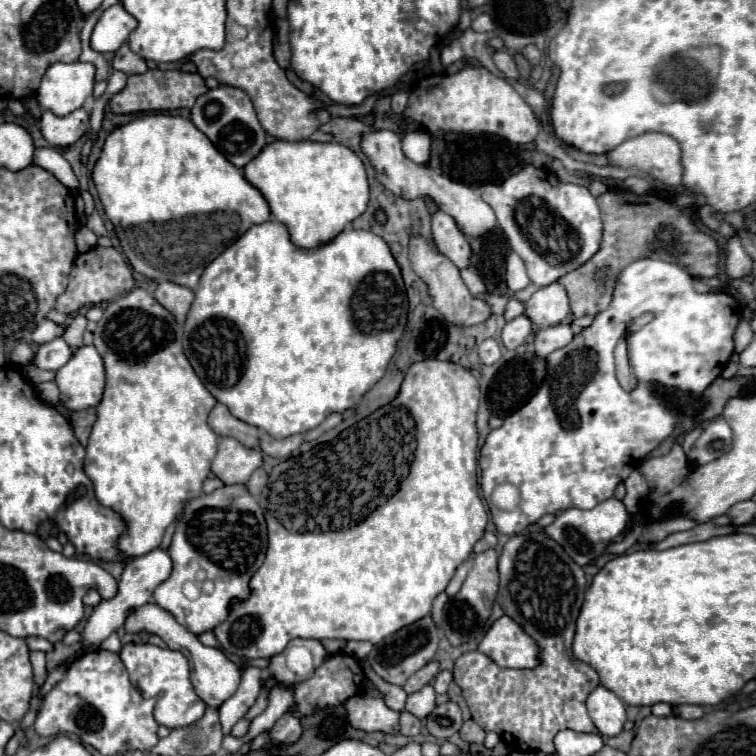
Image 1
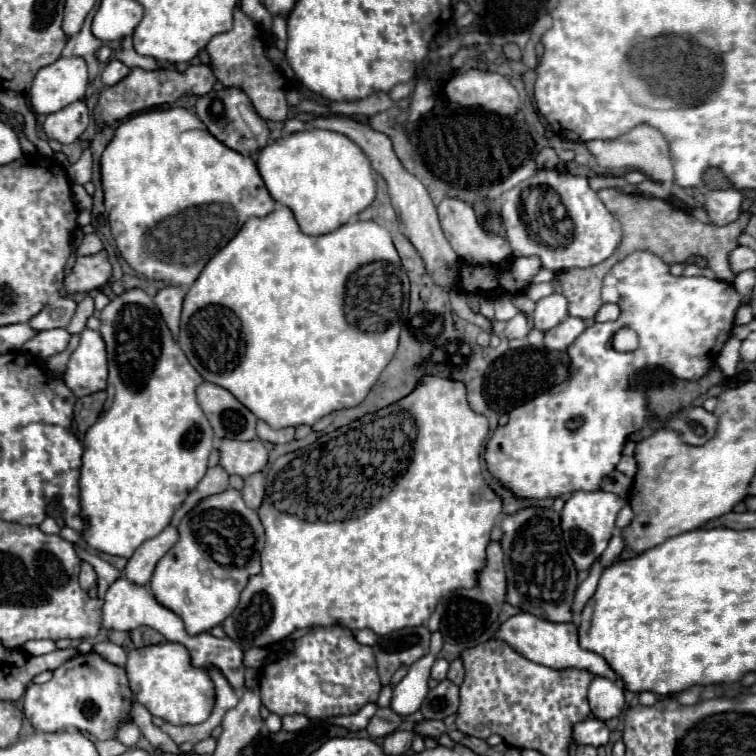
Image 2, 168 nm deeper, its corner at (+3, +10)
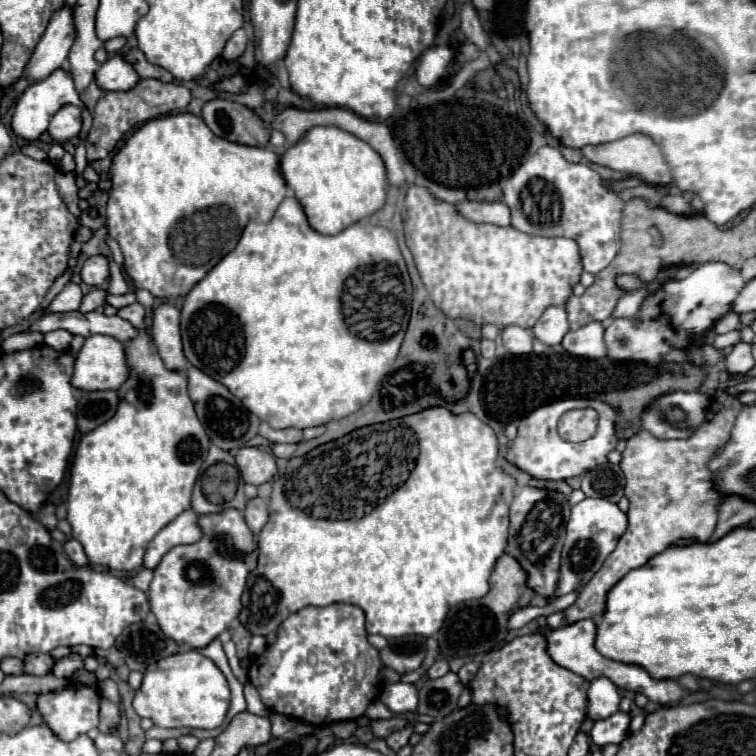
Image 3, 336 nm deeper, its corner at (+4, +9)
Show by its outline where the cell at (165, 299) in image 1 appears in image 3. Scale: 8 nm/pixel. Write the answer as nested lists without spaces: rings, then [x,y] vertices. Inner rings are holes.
[[[163,303],[161,307],[155,309],[153,339],[155,339],[155,347],[157,347],[159,357],[163,359],[165,367],[171,371],[185,373],[189,363],[183,355],[183,345],[181,345],[179,309],[175,309],[171,303]]]

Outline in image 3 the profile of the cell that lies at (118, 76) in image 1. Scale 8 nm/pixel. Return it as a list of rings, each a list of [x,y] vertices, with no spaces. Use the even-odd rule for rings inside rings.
[[[123,53],[109,57],[95,73],[95,83],[101,91],[129,91],[139,81],[137,71],[123,59]]]

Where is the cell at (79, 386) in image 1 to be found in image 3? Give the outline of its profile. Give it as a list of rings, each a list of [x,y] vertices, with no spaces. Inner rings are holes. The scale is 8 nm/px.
[[[91,335],[85,339],[71,383],[81,391],[119,389],[127,381],[125,343],[107,337]]]

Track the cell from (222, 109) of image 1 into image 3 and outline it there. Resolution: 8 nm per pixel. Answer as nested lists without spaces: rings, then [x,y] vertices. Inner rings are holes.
[[[213,99],[203,105],[201,115],[207,127],[217,137],[223,137],[233,143],[243,143],[243,145],[265,147],[269,143],[269,131],[263,127],[257,115],[245,105],[239,105],[229,99]],[[249,119],[251,119],[251,133],[247,129]]]

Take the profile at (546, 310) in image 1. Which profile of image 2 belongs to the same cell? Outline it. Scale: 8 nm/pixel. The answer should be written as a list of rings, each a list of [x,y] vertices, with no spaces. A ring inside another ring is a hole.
[[[554,292],[554,294],[544,296],[536,302],[534,328],[538,328],[540,332],[546,332],[552,326],[556,326],[558,322],[562,322],[566,316],[568,316],[566,298],[560,292]]]

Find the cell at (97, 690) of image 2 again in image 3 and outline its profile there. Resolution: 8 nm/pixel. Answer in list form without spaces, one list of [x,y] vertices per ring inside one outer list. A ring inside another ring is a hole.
[[[71,683],[61,693],[39,695],[37,709],[59,739],[71,741],[99,725],[99,691]]]

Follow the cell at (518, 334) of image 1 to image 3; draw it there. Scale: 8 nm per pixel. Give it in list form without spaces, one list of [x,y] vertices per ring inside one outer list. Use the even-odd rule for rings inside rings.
[[[511,325],[501,333],[503,345],[513,355],[527,355],[533,351],[533,333],[529,329]]]

